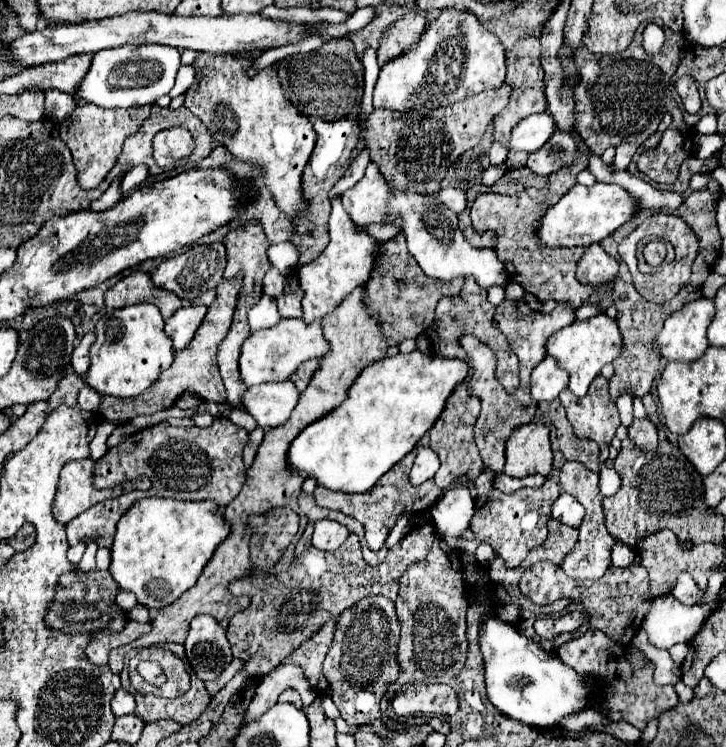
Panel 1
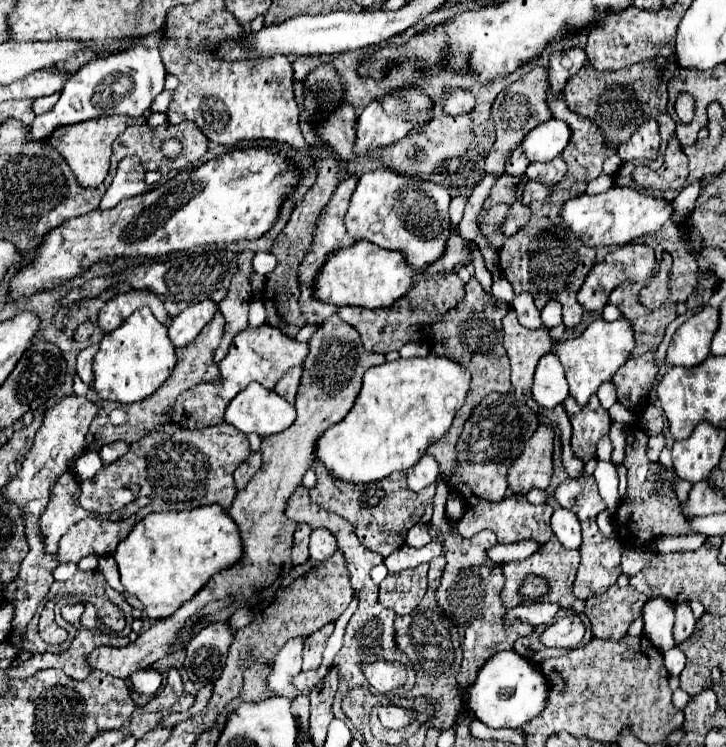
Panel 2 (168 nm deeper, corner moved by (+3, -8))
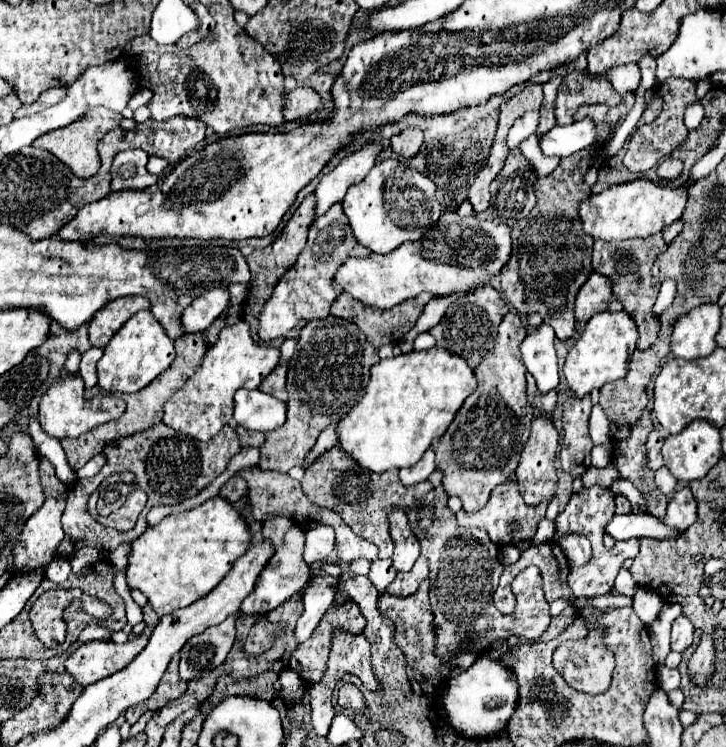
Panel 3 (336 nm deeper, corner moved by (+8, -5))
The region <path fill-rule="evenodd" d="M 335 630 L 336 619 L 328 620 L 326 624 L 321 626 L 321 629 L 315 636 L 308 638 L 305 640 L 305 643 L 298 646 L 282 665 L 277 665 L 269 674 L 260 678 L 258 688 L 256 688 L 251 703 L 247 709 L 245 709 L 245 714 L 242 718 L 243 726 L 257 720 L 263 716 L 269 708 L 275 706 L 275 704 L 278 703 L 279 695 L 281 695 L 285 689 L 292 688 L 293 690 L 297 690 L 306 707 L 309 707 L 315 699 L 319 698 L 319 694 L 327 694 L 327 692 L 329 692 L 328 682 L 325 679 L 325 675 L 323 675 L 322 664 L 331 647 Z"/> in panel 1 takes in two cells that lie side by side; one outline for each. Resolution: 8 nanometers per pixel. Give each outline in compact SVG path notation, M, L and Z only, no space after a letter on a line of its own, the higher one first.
M336 619L328 620L315 636L305 640L289 655L283 664L296 663L303 669L311 688L319 694L329 692L328 682L323 675L322 664L327 657L336 630Z
M296 663L277 665L269 674L260 678L251 703L245 709L242 725L246 726L263 716L269 708L278 703L279 695L288 688L297 690L306 707L319 698L319 693L311 688L300 665Z

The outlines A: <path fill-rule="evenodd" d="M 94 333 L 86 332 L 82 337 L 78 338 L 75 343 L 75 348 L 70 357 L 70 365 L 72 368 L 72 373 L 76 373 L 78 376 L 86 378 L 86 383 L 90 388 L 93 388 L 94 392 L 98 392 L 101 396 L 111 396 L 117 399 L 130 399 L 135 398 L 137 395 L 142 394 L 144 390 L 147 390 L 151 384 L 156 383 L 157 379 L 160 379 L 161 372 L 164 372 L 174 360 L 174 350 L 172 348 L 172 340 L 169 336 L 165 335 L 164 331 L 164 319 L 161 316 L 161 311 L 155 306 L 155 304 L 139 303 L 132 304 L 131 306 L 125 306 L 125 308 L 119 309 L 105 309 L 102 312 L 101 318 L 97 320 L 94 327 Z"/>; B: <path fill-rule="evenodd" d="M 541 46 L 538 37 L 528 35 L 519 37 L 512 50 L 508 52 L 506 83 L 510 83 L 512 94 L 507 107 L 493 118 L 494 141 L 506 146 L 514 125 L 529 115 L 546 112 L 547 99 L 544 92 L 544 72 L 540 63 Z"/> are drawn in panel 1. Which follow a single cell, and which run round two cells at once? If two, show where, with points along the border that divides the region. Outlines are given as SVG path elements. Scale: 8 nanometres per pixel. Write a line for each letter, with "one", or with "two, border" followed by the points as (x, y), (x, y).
A: two, border (94, 333), (95, 339), (89, 348), (89, 364), (85, 376)
B: one

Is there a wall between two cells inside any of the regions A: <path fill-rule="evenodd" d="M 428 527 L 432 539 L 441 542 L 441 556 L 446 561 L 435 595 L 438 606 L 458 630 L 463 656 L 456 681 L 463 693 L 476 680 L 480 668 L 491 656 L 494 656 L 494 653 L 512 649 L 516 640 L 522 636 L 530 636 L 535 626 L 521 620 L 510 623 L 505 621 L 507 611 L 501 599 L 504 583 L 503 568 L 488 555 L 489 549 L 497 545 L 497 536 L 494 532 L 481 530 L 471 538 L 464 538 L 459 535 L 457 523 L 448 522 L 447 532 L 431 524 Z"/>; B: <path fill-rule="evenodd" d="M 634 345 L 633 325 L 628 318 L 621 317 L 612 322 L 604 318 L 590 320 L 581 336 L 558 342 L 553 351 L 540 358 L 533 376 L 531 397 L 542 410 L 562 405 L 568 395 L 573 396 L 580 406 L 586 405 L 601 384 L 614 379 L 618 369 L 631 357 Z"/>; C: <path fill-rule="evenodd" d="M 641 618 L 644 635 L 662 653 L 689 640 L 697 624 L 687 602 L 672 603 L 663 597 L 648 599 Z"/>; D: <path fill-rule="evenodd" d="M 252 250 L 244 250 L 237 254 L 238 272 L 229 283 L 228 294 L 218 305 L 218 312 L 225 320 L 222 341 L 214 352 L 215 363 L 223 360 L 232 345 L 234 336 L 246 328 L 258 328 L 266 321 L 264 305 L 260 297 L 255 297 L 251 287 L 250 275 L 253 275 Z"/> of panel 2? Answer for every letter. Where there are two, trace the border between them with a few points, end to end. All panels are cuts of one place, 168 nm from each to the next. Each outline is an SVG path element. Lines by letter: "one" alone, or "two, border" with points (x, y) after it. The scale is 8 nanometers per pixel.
A: one
B: two, border (553, 350), (563, 368), (569, 394)
C: two, border (675, 603), (672, 636), (676, 645)
D: two, border (255, 297), (248, 305), (246, 319), (249, 326)

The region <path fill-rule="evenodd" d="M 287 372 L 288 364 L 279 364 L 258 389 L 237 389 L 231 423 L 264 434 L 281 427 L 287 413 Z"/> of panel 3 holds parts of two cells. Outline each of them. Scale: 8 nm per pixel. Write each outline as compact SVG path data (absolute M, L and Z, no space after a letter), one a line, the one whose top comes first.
M279 364L267 377L261 382L258 387L261 391L272 395L283 402L288 401L288 394L286 389L286 375L288 372L288 364Z
M240 388L234 393L231 423L267 434L285 423L286 413L286 402L260 389Z

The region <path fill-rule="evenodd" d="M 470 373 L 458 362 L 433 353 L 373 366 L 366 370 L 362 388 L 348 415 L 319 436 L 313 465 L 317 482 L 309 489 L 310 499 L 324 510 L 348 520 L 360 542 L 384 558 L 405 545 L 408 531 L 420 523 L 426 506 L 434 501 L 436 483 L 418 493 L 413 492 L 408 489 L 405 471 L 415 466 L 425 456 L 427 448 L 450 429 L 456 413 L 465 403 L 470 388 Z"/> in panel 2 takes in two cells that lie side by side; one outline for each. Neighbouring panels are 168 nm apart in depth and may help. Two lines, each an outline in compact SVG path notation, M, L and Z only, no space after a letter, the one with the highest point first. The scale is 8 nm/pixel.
M429 353L424 357L400 358L366 370L362 388L348 415L327 428L319 436L316 459L326 471L339 480L352 484L382 481L393 472L408 471L427 453L427 448L445 436L456 413L464 405L471 381L471 372L454 360Z
M315 459L313 469L316 474L316 485L309 489L310 499L329 512L335 512L348 520L354 527L354 533L366 548L379 552L387 558L394 550L405 545L406 535L410 528L420 523L426 506L434 501L436 483L416 493L408 489L405 471L397 471L382 481L367 484L352 484L339 480L323 467L319 459Z

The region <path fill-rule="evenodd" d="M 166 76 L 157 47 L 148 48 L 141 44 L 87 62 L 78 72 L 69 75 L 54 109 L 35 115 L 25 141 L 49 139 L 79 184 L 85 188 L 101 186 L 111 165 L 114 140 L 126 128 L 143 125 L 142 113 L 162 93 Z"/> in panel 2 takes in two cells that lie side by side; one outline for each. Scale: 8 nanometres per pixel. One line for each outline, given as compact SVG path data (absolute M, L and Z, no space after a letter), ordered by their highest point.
M141 44L122 48L118 53L87 62L68 77L53 110L35 115L28 127L25 141L49 139L59 127L78 124L98 117L124 115L142 118L154 98L162 93L167 76L164 63L157 47L148 48Z
M124 115L98 117L86 120L86 122L59 127L49 137L49 141L51 146L66 160L79 184L85 188L98 187L104 183L109 172L114 140L118 139L126 128L132 125L143 125L143 123L143 118L134 119Z

